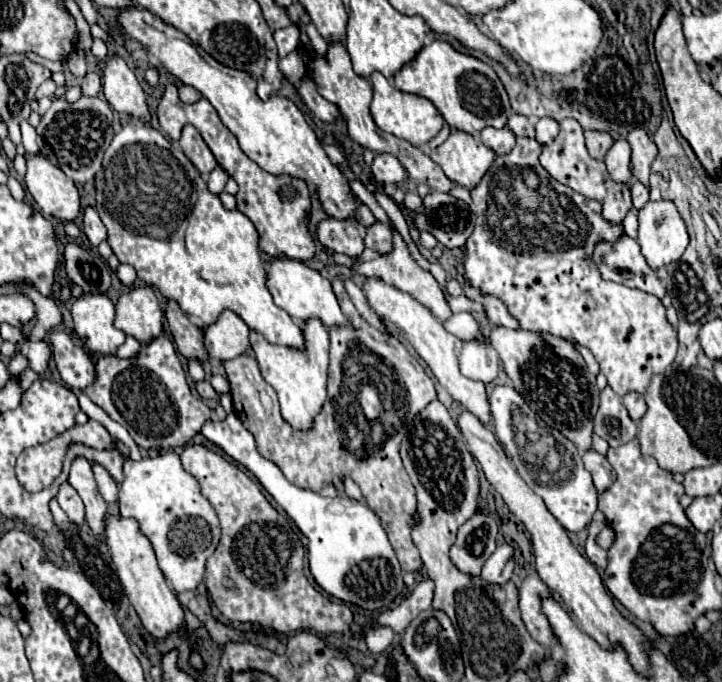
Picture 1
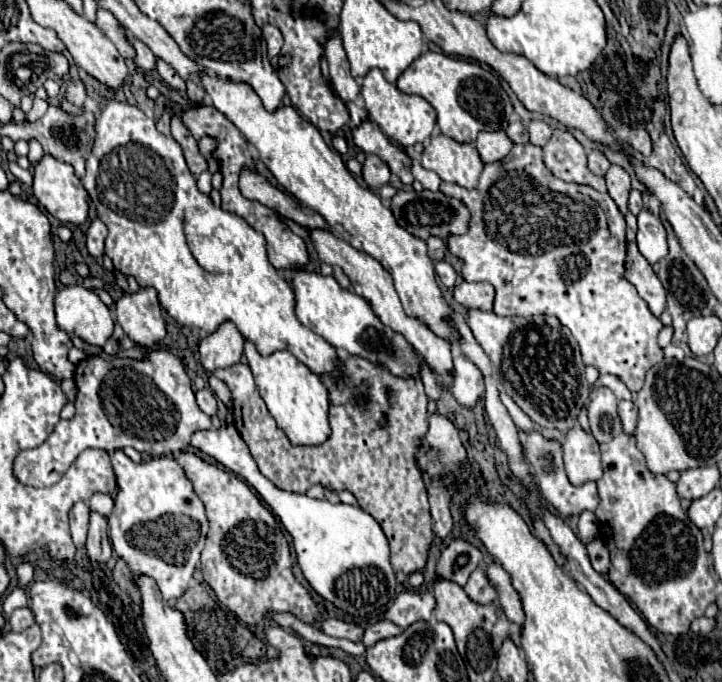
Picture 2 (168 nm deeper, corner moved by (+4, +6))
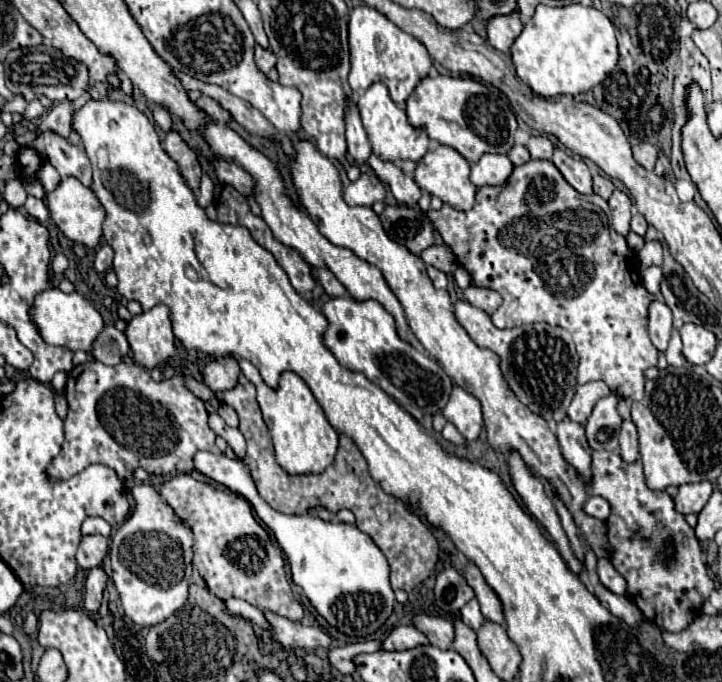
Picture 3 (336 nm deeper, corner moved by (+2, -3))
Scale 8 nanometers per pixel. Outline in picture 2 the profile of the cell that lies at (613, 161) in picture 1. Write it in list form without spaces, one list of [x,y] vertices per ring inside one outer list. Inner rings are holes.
[[[610,166],[610,170],[606,172],[604,178],[606,178],[610,198],[616,202],[618,210],[622,214],[626,214],[628,212],[628,194],[630,194],[630,176],[628,176],[628,172],[620,166]]]

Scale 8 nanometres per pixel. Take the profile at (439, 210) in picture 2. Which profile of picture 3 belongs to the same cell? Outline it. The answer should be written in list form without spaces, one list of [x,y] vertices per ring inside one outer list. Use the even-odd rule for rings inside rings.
[[[386,205],[380,221],[390,239],[420,255],[434,243],[434,225],[416,205]]]

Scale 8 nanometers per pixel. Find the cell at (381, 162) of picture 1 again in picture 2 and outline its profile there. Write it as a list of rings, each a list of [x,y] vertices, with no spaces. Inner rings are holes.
[[[366,156],[362,164],[362,178],[370,190],[378,190],[390,180],[390,168],[378,156]]]

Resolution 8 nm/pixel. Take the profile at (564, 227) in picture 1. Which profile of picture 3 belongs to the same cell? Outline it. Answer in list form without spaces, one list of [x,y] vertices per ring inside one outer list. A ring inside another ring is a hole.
[[[530,159],[514,167],[504,185],[480,187],[470,211],[444,205],[440,211],[430,209],[428,217],[444,243],[454,251],[458,263],[470,273],[472,285],[488,287],[502,295],[502,305],[492,315],[496,327],[508,329],[544,321],[568,329],[580,357],[578,383],[600,379],[616,395],[640,401],[646,385],[644,373],[658,363],[658,349],[648,337],[648,303],[654,295],[650,295],[638,279],[636,259],[626,237],[610,229],[606,205],[608,203],[598,195],[586,197],[572,189],[552,161]]]

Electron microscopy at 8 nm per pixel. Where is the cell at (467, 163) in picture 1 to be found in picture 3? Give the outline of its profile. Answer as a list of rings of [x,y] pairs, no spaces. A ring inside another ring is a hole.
[[[438,145],[436,149],[430,149],[426,157],[418,161],[418,167],[414,171],[414,181],[420,185],[420,189],[426,189],[430,195],[440,197],[444,203],[448,203],[454,209],[468,211],[474,207],[476,185],[470,181],[470,163],[456,149],[448,145]]]

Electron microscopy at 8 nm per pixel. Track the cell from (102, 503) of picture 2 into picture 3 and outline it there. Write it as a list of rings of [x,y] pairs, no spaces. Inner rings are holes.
[[[88,517],[84,523],[82,523],[82,533],[100,533],[100,535],[106,535],[110,537],[110,523],[104,521],[102,517]]]

